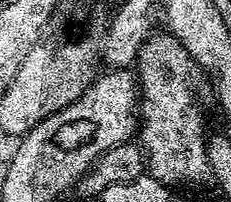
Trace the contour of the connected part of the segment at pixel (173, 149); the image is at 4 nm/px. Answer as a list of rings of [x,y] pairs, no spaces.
[[[172,34],[148,36],[137,57],[141,108],[143,104],[137,140],[143,150],[146,171],[168,186],[199,184],[211,174],[207,157],[209,131],[203,117],[203,104],[199,101],[199,71],[200,65],[187,52],[187,47]]]

